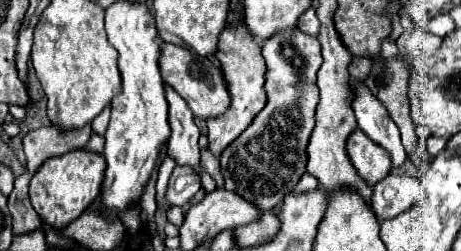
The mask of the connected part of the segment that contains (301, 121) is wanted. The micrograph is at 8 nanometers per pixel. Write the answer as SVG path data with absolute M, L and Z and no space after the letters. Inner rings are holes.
M287 29L287 31L277 31L269 39L263 41L263 57L267 61L267 81L265 81L265 91L267 91L267 101L265 109L257 115L257 119L251 123L251 127L239 135L231 145L227 145L221 153L221 173L225 177L225 189L235 191L243 199L255 203L263 213L271 211L281 205L283 197L297 185L299 177L305 173L307 165L307 137L311 135L311 127L315 125L315 105L319 101L319 89L317 89L317 71L321 67L321 45L317 37L311 37L307 33L301 33L299 29ZM289 99L293 99L293 125L285 125L283 115L279 107L289 107Z

